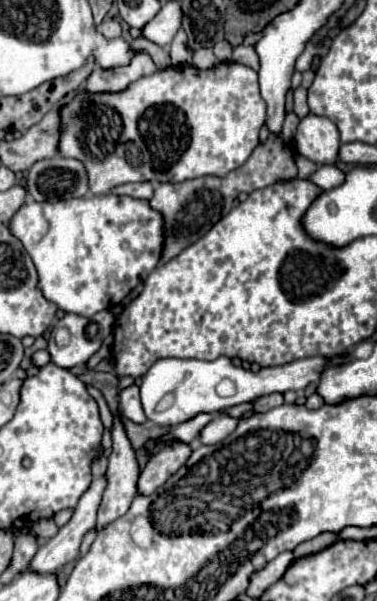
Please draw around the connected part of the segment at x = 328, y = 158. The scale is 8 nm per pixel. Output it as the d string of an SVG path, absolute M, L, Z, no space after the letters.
M307 115L305 119L301 119L295 135L295 145L299 155L311 159L313 163L335 165L339 161L337 159L337 151L341 147L339 131L337 125L327 117Z

